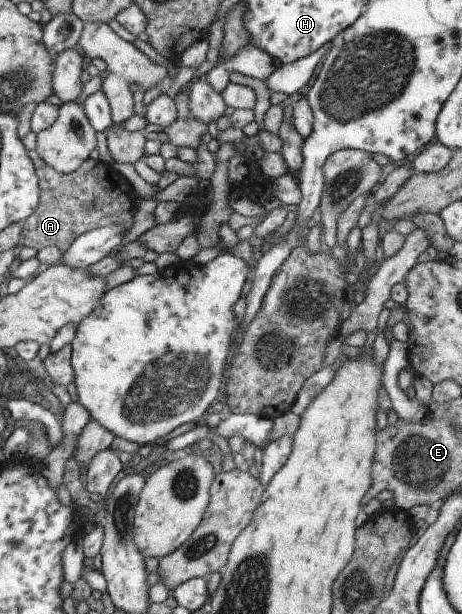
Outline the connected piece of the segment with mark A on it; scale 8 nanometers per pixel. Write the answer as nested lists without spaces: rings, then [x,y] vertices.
[[[34,149],[28,151],[29,160],[33,163],[34,170],[38,172],[38,203],[35,210],[22,223],[23,244],[33,246],[36,251],[45,247],[57,247],[59,254],[66,251],[66,248],[83,233],[95,230],[105,225],[111,225],[111,222],[129,222],[134,218],[136,212],[135,194],[132,186],[122,177],[113,166],[103,161],[94,161],[91,158],[85,159],[85,164],[75,169],[72,173],[61,175],[50,166],[47,166]]]

